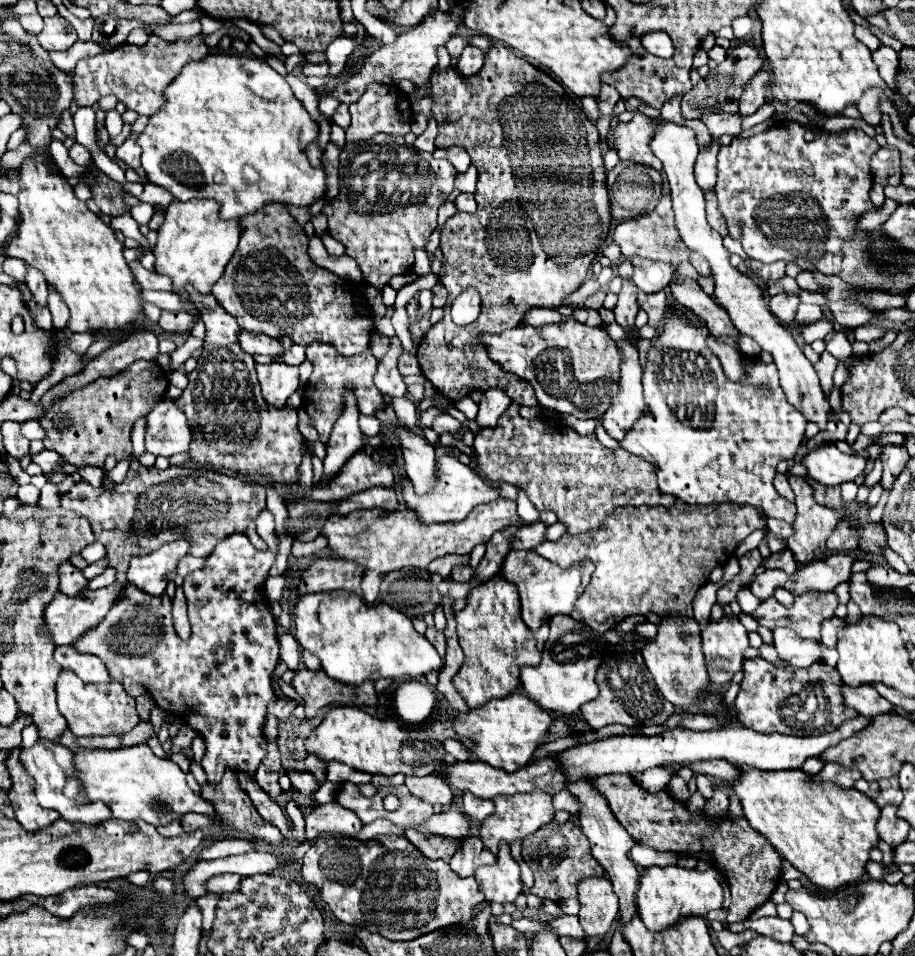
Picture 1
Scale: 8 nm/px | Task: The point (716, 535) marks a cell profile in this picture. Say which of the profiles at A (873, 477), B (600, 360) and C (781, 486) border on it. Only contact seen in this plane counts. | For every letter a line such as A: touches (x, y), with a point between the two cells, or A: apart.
A: apart
B: apart
C: apart

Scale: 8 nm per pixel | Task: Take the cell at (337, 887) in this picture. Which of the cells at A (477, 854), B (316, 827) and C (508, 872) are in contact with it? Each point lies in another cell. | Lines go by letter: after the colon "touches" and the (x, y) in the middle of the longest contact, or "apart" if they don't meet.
A: touches (457, 873)
B: touches (333, 832)
C: touches (479, 888)

